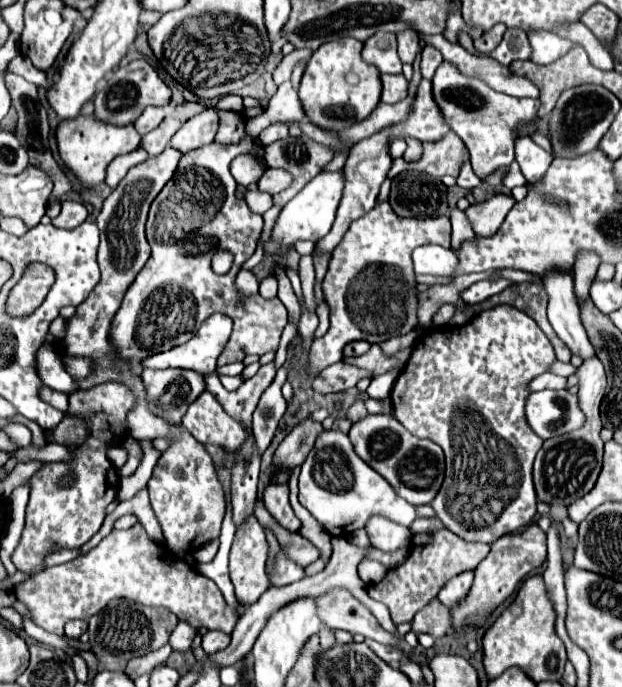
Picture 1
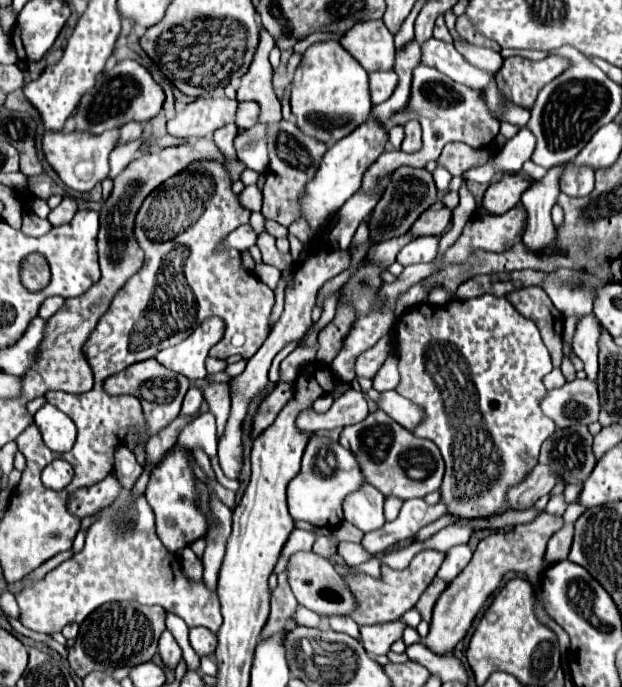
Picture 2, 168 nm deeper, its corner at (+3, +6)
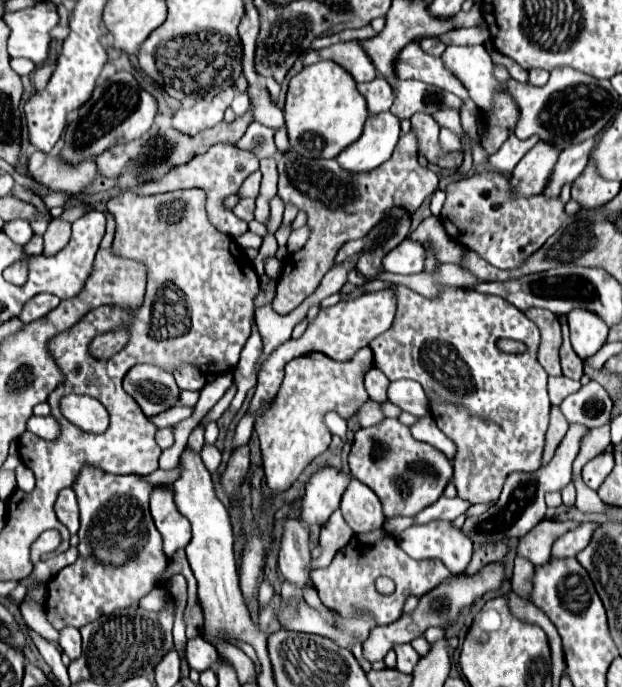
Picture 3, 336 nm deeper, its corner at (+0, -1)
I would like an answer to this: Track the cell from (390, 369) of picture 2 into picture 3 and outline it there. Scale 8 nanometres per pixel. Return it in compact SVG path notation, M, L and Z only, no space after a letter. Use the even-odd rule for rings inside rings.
M394 380L394 382L390 382L388 400L392 404L396 404L398 408L414 414L414 416L426 416L430 412L424 388L414 380Z

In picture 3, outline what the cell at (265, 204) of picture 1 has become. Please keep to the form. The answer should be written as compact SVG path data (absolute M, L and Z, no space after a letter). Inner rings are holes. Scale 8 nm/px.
M244 198L238 202L238 206L234 208L234 214L246 222L254 220L254 200L252 198Z

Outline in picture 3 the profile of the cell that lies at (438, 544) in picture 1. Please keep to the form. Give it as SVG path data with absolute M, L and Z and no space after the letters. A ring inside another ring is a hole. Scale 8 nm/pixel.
M374 530L372 534L356 534L348 546L344 546L332 560L328 568L320 568L312 572L312 580L316 582L316 590L320 600L334 612L344 618L356 616L360 610L370 616L378 626L386 626L396 622L404 614L404 602L408 596L424 596L442 582L446 582L452 574L442 562L436 560L414 560L410 558L390 534L384 530ZM376 576L390 576L396 584L396 592L390 596L382 596L374 588Z

